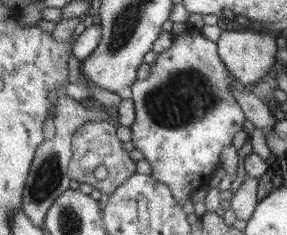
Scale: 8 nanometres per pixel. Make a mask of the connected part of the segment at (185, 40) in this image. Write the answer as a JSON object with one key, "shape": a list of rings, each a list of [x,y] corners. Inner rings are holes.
{"shape":[[[188,26],[180,34],[174,35],[169,49],[158,54],[156,62],[151,65],[148,79],[138,79],[131,86],[136,119],[130,127],[132,143],[150,164],[151,176],[170,188],[180,207],[184,207],[191,195],[206,181],[211,181],[214,171],[219,168],[222,149],[232,144],[232,137],[242,129],[244,113],[236,95],[232,95],[228,87],[231,79],[233,76],[229,68],[220,53],[216,53],[216,42],[204,39],[200,29]]]}

